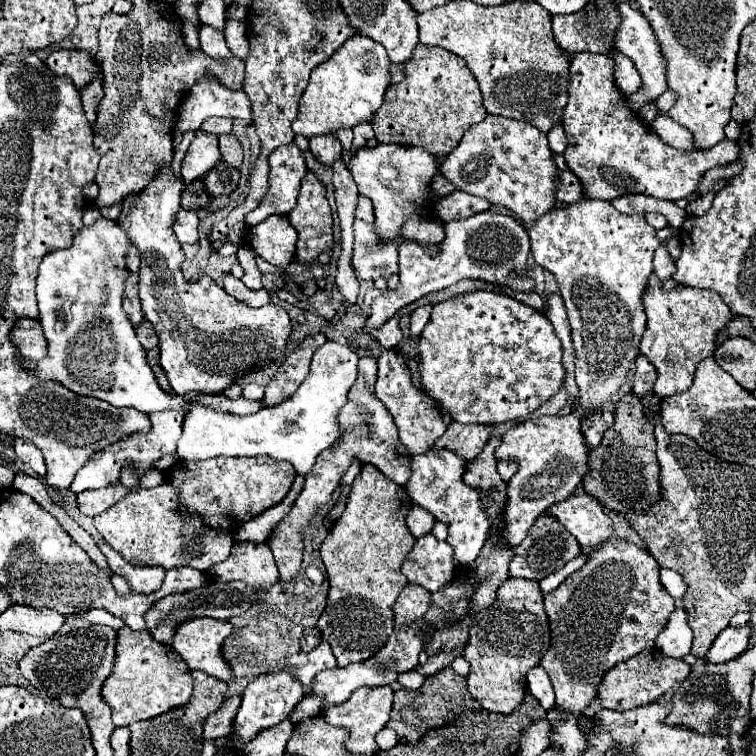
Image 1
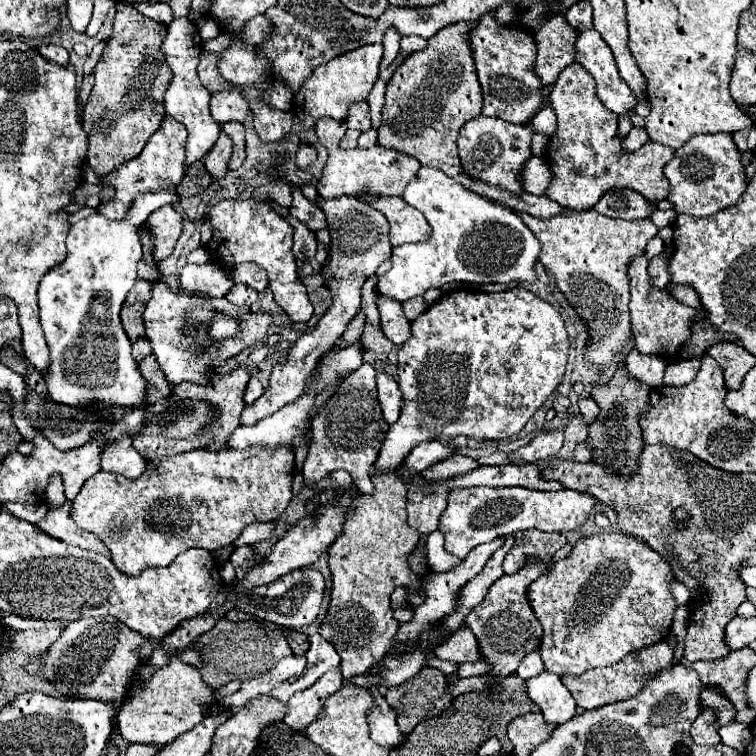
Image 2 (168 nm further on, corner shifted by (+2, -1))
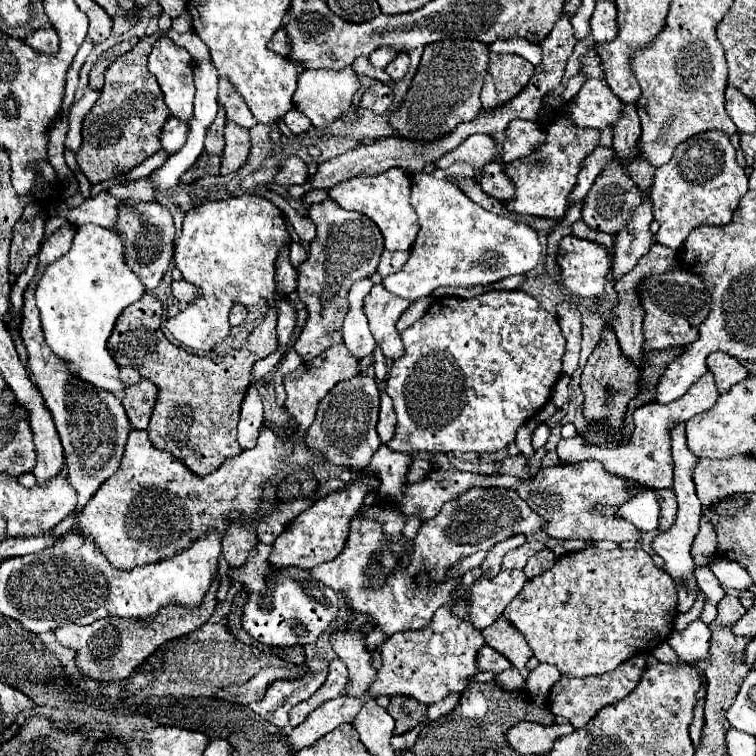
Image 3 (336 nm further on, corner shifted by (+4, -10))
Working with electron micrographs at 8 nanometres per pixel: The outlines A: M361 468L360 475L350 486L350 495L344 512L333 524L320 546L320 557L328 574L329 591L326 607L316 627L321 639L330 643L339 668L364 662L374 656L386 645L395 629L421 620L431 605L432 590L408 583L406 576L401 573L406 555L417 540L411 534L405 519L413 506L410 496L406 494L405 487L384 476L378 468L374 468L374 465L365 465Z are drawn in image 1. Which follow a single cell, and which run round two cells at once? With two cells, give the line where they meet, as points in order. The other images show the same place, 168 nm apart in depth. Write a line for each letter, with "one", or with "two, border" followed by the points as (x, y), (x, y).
A: two, border (408, 583), (399, 592), (392, 605), (392, 623), (395, 628)

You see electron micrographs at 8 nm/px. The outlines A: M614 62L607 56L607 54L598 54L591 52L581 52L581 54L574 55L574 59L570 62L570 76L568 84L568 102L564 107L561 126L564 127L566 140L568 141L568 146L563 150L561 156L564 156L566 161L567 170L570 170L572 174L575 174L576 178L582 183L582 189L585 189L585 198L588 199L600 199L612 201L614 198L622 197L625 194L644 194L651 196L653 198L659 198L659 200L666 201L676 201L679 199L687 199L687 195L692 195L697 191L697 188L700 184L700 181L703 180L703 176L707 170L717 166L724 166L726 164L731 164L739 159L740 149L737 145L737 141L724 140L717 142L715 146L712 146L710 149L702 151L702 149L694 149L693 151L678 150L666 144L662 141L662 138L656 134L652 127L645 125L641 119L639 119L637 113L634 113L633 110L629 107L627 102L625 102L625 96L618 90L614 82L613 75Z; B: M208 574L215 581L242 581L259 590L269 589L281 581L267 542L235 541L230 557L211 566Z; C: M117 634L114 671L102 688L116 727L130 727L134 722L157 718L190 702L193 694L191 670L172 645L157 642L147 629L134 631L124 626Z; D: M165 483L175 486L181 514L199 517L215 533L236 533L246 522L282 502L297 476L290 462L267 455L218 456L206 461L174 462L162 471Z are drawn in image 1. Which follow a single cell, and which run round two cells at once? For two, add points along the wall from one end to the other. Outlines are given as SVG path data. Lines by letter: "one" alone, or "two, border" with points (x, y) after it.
A: one
B: one
C: one
D: one

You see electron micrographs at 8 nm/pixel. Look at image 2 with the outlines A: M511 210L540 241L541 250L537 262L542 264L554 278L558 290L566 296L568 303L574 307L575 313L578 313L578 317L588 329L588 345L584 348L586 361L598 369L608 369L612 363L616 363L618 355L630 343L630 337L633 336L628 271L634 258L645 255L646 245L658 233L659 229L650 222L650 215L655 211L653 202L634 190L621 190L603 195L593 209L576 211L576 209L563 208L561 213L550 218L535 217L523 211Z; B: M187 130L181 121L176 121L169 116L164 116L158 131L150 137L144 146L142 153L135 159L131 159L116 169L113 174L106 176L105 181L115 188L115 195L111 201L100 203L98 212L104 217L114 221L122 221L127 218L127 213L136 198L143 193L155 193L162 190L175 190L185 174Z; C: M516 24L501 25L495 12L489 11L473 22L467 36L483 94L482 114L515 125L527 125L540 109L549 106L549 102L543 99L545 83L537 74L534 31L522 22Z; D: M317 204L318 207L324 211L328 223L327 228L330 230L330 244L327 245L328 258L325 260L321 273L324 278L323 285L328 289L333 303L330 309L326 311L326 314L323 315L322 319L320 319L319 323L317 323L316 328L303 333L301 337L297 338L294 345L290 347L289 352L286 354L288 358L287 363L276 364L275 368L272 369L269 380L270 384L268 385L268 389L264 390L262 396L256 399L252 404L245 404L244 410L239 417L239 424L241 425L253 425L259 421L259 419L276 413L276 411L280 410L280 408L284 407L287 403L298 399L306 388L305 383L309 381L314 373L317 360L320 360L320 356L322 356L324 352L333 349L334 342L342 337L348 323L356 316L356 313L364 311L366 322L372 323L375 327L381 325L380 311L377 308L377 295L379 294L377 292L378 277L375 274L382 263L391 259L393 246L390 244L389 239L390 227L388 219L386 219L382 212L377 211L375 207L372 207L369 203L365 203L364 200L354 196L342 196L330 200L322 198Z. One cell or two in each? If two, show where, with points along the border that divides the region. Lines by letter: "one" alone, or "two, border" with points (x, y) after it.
A: two, border (592, 209), (614, 218), (649, 218)
B: one
C: one
D: two, border (374, 273), (361, 286), (361, 310)

